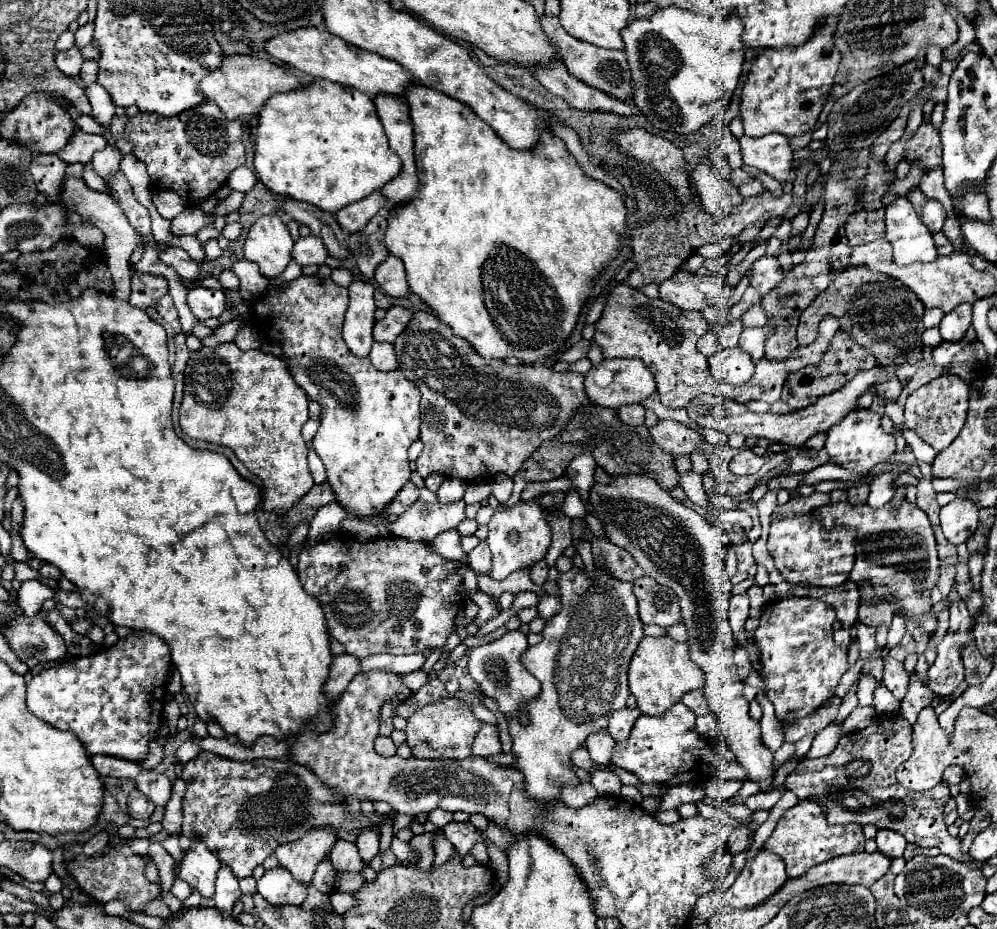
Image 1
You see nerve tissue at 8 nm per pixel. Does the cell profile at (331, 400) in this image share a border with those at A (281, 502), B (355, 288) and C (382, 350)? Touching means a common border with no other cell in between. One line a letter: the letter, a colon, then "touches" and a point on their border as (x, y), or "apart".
A: touches (296, 382)
B: touches (341, 330)
C: touches (380, 370)

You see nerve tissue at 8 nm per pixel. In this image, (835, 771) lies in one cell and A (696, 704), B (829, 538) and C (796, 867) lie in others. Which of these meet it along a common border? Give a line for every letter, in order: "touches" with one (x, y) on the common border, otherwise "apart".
A: apart
B: apart
C: touches (814, 801)

